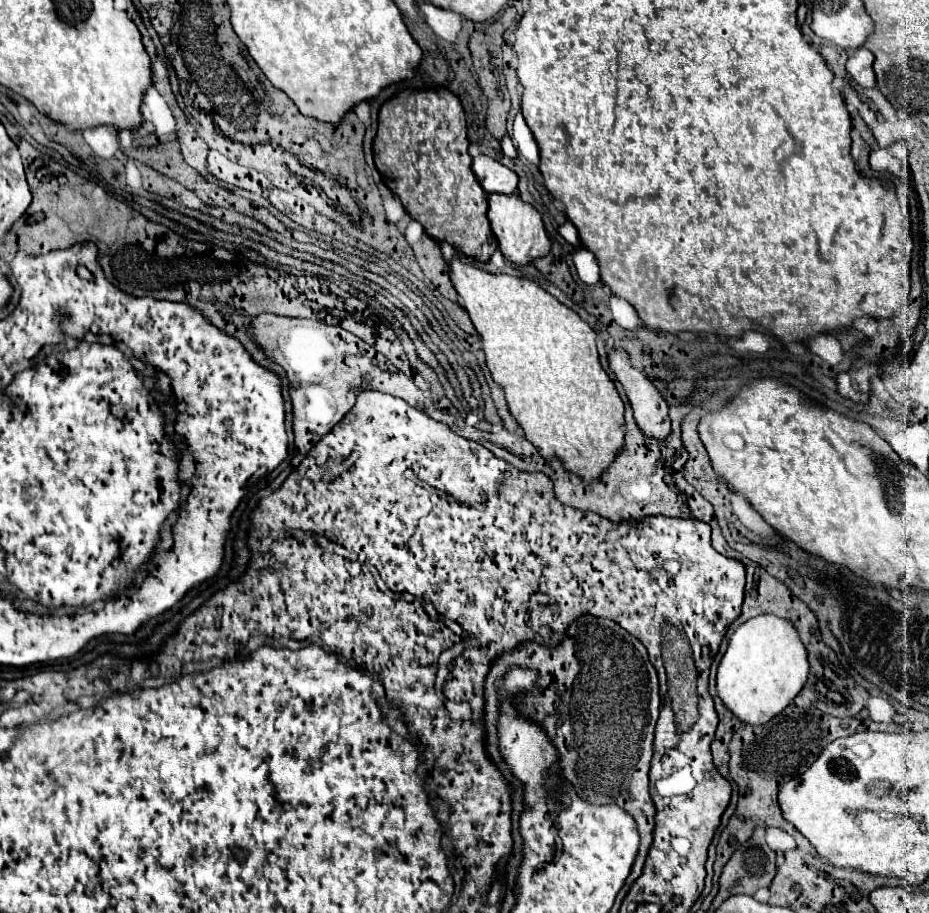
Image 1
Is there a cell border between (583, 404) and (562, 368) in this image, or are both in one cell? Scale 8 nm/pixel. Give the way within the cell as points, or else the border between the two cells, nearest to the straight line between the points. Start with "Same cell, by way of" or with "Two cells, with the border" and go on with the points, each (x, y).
Same cell, by way of (579, 385)

